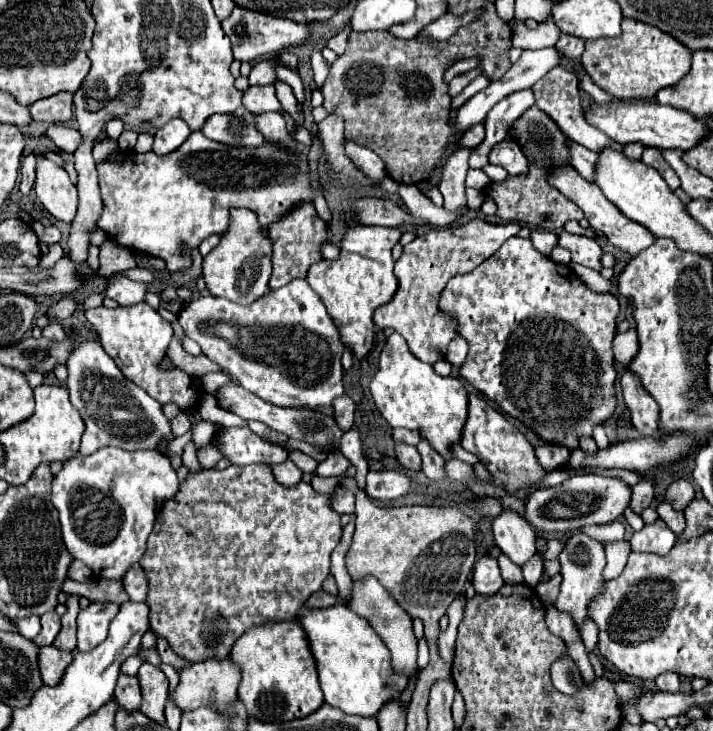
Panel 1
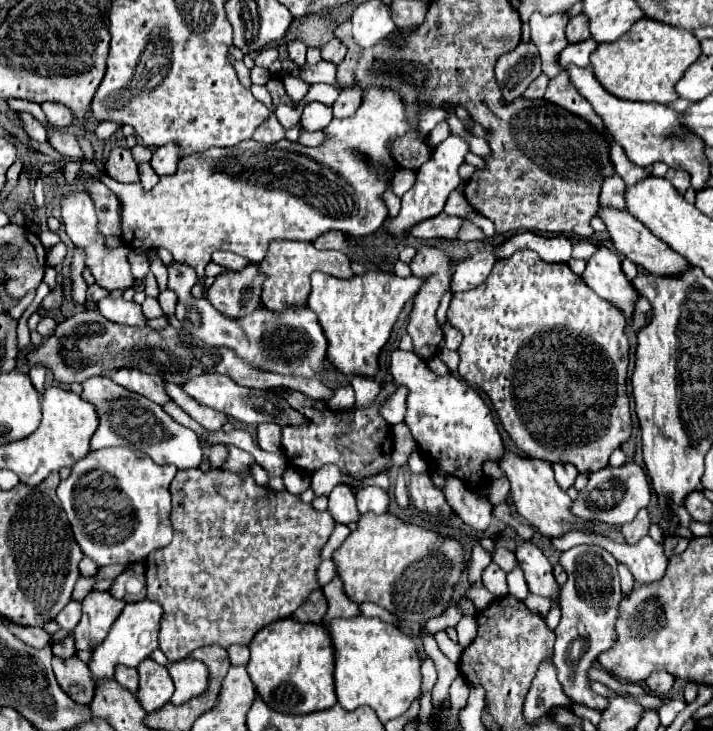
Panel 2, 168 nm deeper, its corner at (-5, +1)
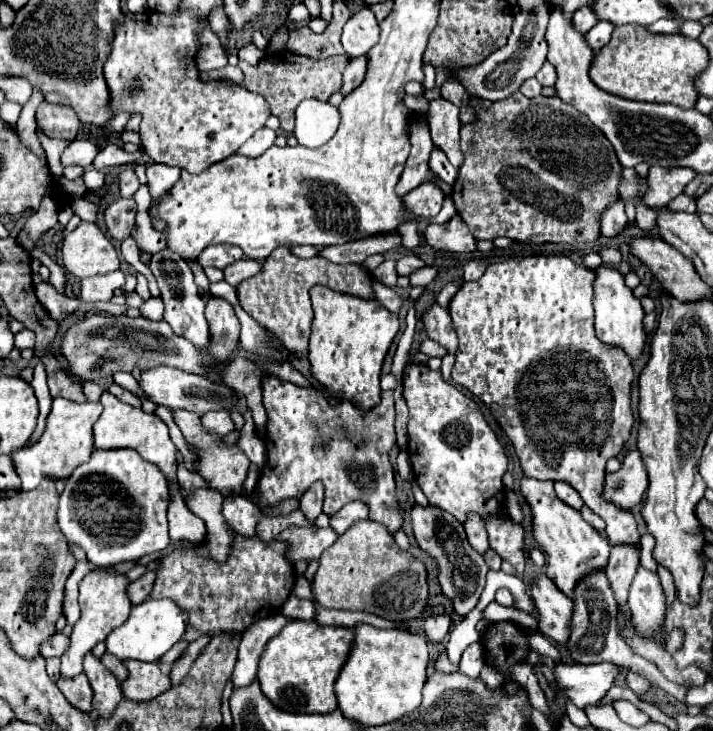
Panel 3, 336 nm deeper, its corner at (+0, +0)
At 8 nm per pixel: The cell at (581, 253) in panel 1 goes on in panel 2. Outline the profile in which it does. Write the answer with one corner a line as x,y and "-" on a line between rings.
600,246
598,252
588,260
582,280
614,308
618,308
626,318
634,316
634,306
638,292
632,282
622,272
622,260
616,252

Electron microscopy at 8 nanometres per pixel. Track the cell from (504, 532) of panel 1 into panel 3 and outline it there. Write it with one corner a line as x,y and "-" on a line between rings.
533,575
529,587
539,609
539,633
547,635
559,645
565,645
571,629
569,621
573,613
573,601
559,593
547,575

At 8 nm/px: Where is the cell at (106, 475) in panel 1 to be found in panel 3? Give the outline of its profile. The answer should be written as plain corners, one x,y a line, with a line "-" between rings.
95,449
91,459
75,469
65,481
65,489
59,495
59,527
69,543
79,545
87,553
87,561
95,567
111,567
121,561
135,561
143,555
163,551
169,547
167,527
167,501
169,489
167,479
155,465
143,461
133,449

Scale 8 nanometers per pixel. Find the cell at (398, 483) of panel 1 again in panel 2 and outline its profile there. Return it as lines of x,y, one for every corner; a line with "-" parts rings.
366,486
360,492
356,492
356,506
360,514
374,512
374,514
384,514
388,510
390,496
378,486

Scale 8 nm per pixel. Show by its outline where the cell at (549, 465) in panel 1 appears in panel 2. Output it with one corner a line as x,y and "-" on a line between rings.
552,464
552,468
554,468
554,472
556,472
556,482
558,482
558,486
560,486
562,490
568,490
568,488
574,484
576,476
578,476
576,468
572,468
572,464

